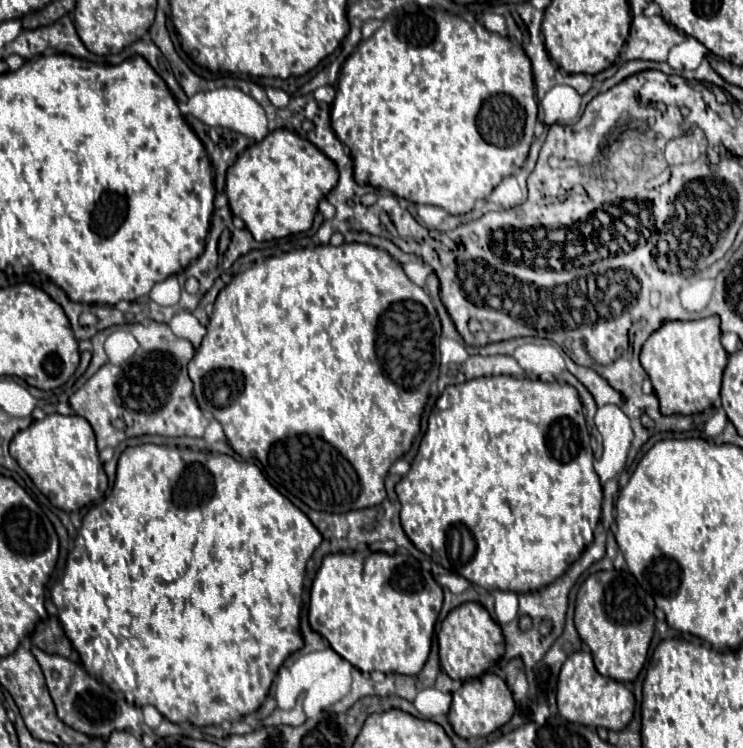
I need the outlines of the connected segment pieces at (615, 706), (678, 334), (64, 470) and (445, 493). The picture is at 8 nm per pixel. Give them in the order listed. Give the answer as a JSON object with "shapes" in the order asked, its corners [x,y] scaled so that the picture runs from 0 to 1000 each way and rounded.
{"shapes":[[[[779,869],[763,877],[758,885],[750,914],[750,947],[752,955],[766,965],[779,965],[798,973],[812,971],[817,976],[838,976],[852,960],[855,933],[836,912],[814,906],[803,898],[795,872]]],[[[952,422],[941,428],[900,428],[892,430],[863,465],[863,489],[879,511],[879,521],[890,537],[890,553],[941,553],[954,545],[970,521],[973,495],[978,489],[978,468],[970,463],[968,422]]],[[[69,553],[61,556],[61,561],[47,561],[39,572],[17,583],[12,602],[44,647],[66,663],[66,671],[87,684],[109,682],[112,676],[133,668],[145,652],[125,572],[109,556]]],[[[650,503],[639,508],[629,508],[615,516],[602,516],[591,529],[580,556],[575,578],[567,588],[564,604],[548,636],[532,650],[532,658],[540,671],[540,701],[550,722],[575,743],[580,743],[588,754],[594,754],[604,765],[615,765],[629,773],[634,781],[647,783],[653,789],[688,789],[688,791],[717,791],[725,789],[750,770],[755,770],[797,726],[798,709],[809,690],[809,644],[798,626],[798,602],[793,596],[793,578],[787,567],[787,556],[782,553],[785,543],[779,527],[766,513],[752,511],[728,511],[712,505],[690,505],[690,503]]]]}

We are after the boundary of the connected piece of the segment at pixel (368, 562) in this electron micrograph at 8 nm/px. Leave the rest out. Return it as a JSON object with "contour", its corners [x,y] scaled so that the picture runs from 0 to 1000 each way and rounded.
{"contour":[[[440,741],[419,783],[416,832],[443,864],[480,896],[559,904],[580,872],[580,853],[596,810],[596,789],[550,741]]]}

